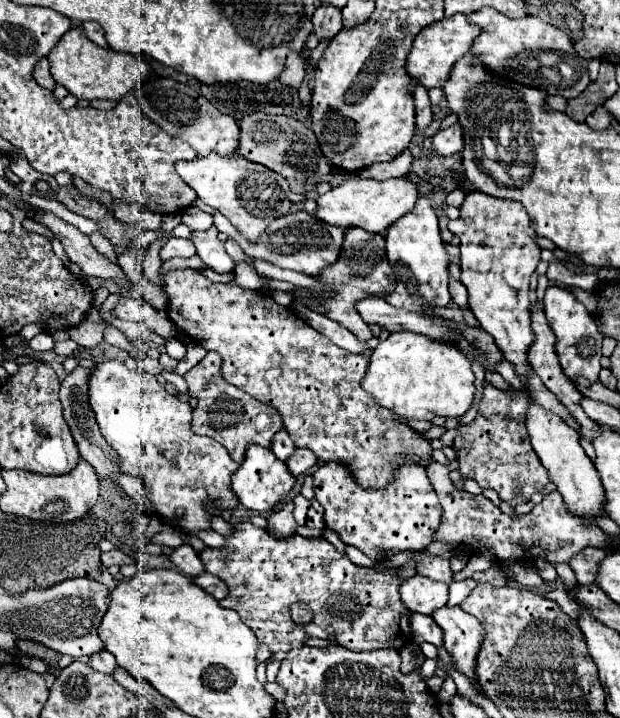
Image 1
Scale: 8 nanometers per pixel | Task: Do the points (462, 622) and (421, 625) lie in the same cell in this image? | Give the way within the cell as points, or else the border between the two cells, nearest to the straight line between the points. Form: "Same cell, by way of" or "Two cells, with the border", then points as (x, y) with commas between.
Two cells, with the border (432, 615), (433, 620), (437, 622), (437, 624), (442, 628), (442, 631), (444, 632), (443, 645)

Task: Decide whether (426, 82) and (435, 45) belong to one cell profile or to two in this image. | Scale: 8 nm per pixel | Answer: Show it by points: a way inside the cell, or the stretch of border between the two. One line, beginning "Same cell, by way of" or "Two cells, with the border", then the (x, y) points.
Same cell, by way of (437, 64)

